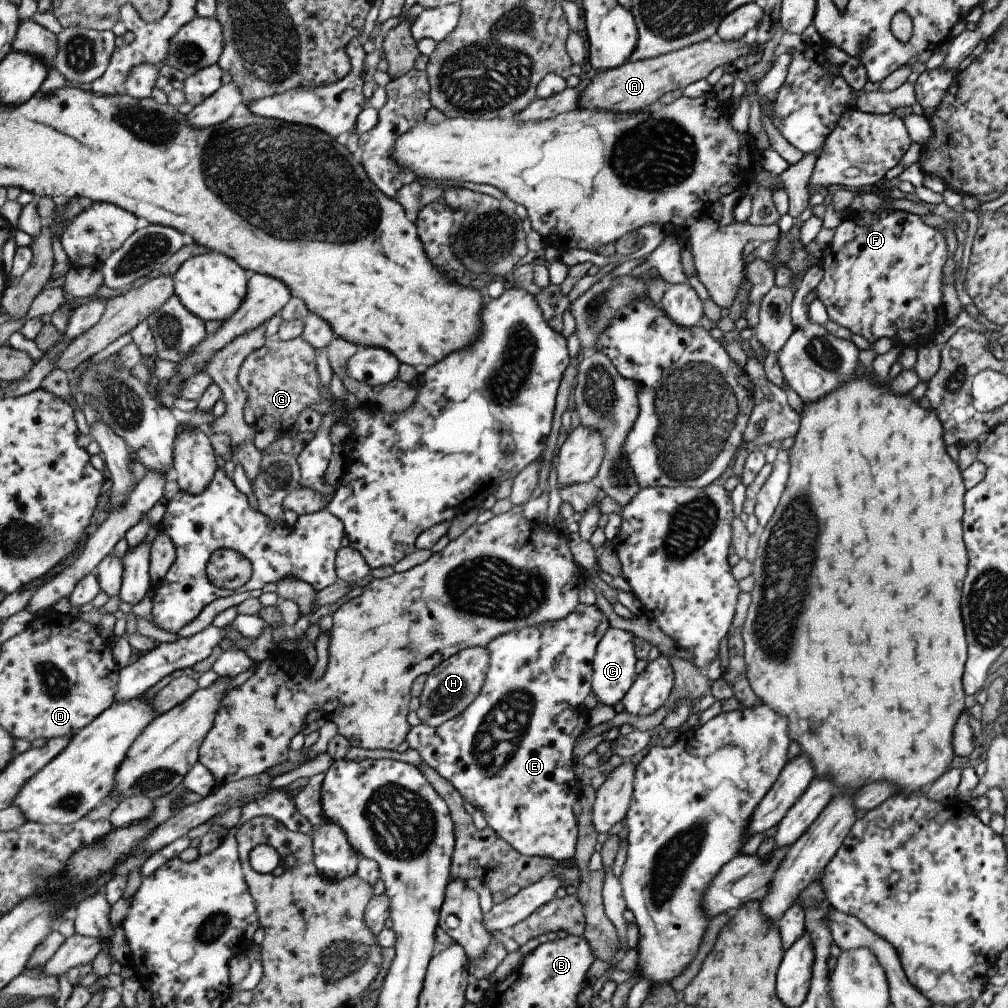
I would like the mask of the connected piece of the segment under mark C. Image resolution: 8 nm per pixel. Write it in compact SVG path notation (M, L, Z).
M609 627L597 643L591 663L591 690L597 703L612 707L622 700L623 695L634 681L637 674L633 671L636 661L633 655L633 637L626 630Z

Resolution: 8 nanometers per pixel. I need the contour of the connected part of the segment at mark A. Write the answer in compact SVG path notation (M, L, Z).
M709 40L683 47L682 49L640 61L625 61L615 68L597 72L587 82L580 94L579 109L595 109L613 112L635 112L657 101L670 90L683 90L687 84L705 78L713 68L729 64L752 52L751 44L737 41Z

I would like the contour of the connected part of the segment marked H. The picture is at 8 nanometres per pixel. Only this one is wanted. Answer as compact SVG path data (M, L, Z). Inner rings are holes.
M469 647L444 660L433 672L428 674L423 691L419 696L420 707L417 710L421 722L432 727L441 727L471 706L484 686L486 672L490 664L490 654L485 647Z

